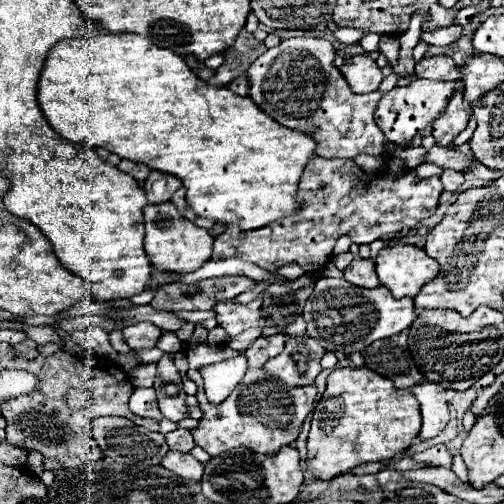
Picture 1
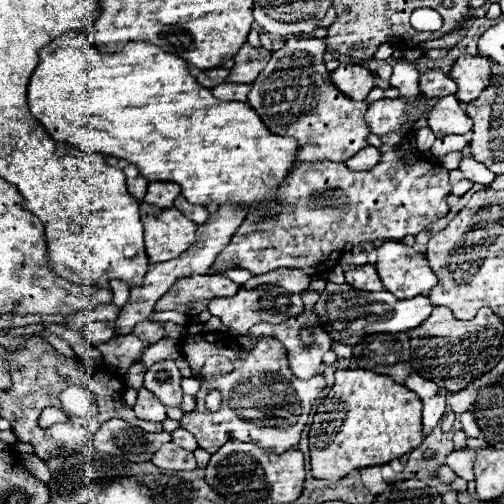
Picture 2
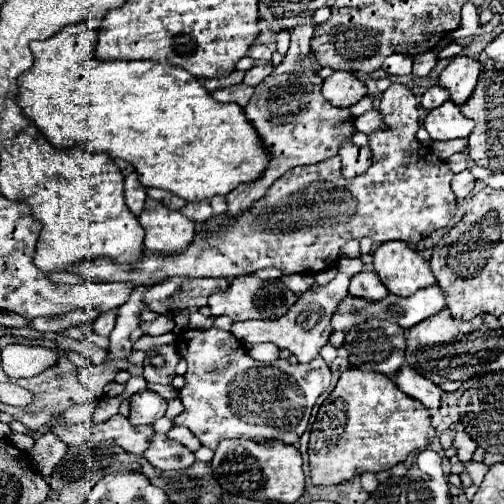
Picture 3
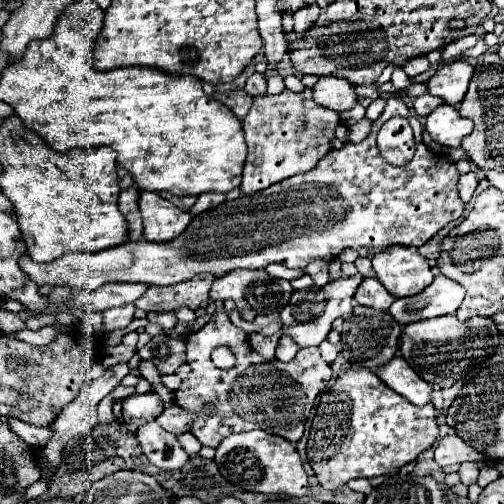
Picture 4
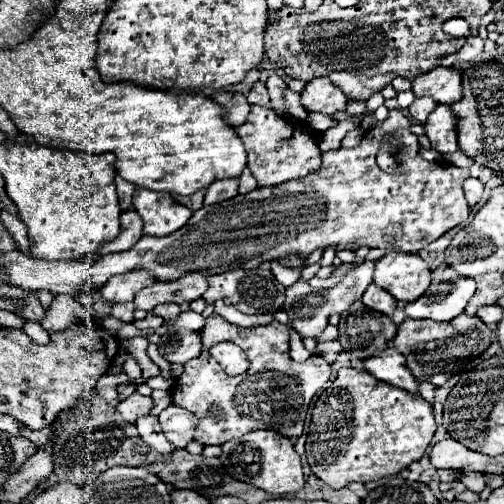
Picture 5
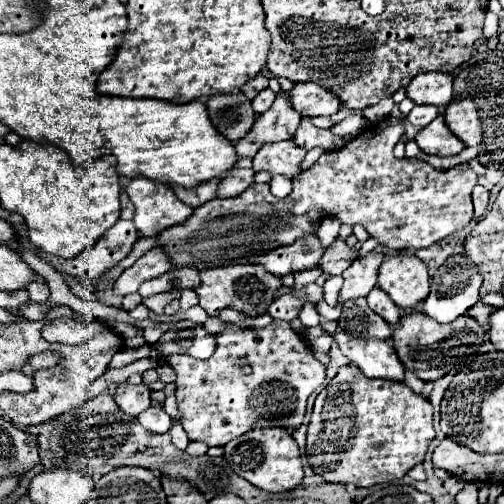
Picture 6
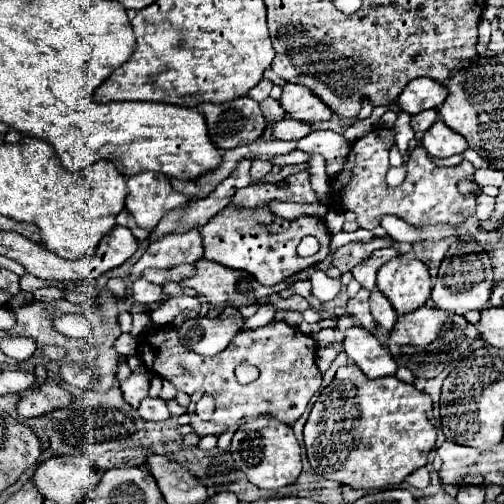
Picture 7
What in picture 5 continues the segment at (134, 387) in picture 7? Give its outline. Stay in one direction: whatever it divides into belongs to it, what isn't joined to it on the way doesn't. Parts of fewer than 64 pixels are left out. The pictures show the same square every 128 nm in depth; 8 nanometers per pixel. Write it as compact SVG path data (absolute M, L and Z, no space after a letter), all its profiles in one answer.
M134 392L134 394L132 394L132 396L128 396L126 400L122 400L122 402L118 404L118 408L116 408L116 410L122 414L122 418L124 418L124 420L128 420L130 424L134 424L138 416L150 414L152 406L154 406L152 396L140 396L140 394L136 394L136 392Z

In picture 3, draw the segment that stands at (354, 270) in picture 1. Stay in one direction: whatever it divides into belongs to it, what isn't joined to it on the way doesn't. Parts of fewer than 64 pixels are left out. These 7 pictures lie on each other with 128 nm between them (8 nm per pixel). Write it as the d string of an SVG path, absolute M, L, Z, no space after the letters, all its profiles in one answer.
M362 270L350 278L350 294L366 300L382 300L388 290L374 270Z

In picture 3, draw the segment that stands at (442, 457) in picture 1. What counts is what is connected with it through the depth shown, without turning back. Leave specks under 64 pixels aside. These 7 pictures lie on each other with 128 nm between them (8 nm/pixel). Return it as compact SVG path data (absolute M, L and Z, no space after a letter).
M470 460L468 464L456 462L456 464L452 464L451 467L451 473L458 475L468 474L476 486L482 482L482 478L484 478L486 472L488 472L488 466L486 466L484 462L474 462L474 460Z

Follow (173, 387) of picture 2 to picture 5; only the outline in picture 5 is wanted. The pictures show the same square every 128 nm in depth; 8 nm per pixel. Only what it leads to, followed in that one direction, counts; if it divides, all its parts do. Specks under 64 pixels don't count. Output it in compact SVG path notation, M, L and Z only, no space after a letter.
M178 328L160 338L158 350L170 364L186 364L200 354L200 336L198 332Z

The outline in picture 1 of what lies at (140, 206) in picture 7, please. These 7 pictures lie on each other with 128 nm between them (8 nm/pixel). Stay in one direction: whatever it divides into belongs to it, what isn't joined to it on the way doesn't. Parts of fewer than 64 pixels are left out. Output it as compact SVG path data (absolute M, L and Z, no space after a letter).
M170 202L148 204L144 208L144 218L146 218L144 250L154 268L176 274L190 274L200 270L210 260L212 242L214 242L212 234L204 228L198 228L194 222L184 220Z

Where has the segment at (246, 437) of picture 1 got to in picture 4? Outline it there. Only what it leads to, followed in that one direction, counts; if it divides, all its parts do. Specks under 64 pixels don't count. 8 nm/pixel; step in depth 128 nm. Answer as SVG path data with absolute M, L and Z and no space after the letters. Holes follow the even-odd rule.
M224 310L214 312L204 328L188 334L184 340L186 362L190 364L192 372L174 392L176 404L198 416L192 422L192 434L210 448L216 448L230 434L250 432L254 428L272 432L290 442L298 442L304 434L304 424L310 416L316 396L328 386L328 380L332 378L330 364L324 362L318 348L300 350L288 364L280 360L266 362L260 354L248 348L246 340L246 332L236 328ZM218 346L232 348L238 360L234 368L222 370L214 366L210 354ZM208 406L212 406L212 414L206 412Z

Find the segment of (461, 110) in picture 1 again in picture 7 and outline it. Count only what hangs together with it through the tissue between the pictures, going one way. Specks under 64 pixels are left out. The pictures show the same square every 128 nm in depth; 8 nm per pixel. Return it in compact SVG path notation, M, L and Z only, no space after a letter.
M436 120L422 136L422 146L430 156L436 158L448 158L454 154L462 154L468 148L468 142L448 126L444 126L440 120Z

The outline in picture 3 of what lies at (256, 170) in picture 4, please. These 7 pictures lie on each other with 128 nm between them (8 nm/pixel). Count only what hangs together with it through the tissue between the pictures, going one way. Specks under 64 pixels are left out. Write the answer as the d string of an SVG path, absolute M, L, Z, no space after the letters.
M312 18L300 22L292 30L290 48L284 60L278 66L274 66L272 74L256 86L248 106L244 108L248 120L254 124L256 132L260 134L264 146L270 150L270 156L272 156L270 168L266 168L260 180L252 184L244 184L226 196L226 204L228 204L226 212L212 216L210 220L204 222L204 228L200 232L204 238L206 234L208 238L216 236L216 232L220 232L220 226L226 220L232 220L242 212L246 212L256 200L260 200L266 194L268 186L272 186L272 182L278 180L288 170L296 166L308 166L308 164L328 160L340 152L340 146L352 144L352 136L356 134L354 116L350 114L348 108L332 106L322 96L322 78L314 68L314 56L310 48L312 32L314 32Z

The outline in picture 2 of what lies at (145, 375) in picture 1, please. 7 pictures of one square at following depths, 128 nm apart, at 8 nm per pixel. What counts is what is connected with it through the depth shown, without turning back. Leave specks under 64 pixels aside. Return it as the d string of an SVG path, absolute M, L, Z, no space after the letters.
M136 362L128 368L126 372L126 386L140 390L144 386L144 374L146 374L146 366L142 362Z

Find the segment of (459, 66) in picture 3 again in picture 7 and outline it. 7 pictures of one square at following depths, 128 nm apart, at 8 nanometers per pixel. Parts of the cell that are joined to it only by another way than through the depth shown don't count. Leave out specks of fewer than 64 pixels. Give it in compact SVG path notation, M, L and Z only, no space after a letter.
M420 78L412 80L412 84L404 88L404 92L398 96L398 106L408 114L418 114L422 110L442 106L446 96L448 96L446 86L438 84L432 78Z

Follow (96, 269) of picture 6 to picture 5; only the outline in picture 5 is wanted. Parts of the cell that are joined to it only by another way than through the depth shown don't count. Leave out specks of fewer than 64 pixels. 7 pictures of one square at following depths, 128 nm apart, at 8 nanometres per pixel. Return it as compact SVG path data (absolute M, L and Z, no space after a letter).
M134 208L124 210L124 212L120 214L120 222L122 222L120 236L118 236L116 240L112 240L112 242L108 244L108 248L100 248L100 252L84 256L86 260L94 260L94 258L100 256L102 252L124 252L124 250L132 248L132 244L136 244L136 240L140 240L140 236L144 234L144 232L142 232L142 220L140 220L140 216L134 212Z

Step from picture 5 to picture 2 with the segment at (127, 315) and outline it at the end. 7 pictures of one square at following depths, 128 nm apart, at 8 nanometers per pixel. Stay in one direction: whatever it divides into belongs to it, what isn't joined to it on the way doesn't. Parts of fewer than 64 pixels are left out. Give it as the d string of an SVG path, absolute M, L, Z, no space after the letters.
M90 322L82 328L82 336L88 342L108 342L114 336L114 330L106 322Z

